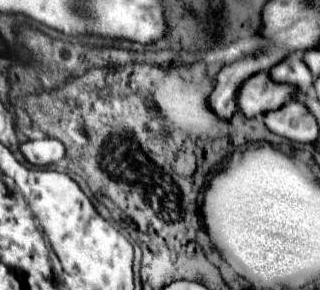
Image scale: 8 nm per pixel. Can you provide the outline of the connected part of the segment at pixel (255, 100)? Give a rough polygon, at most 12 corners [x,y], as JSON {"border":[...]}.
{"border":[[255,73],[237,89],[245,117],[279,109],[293,87]]}

